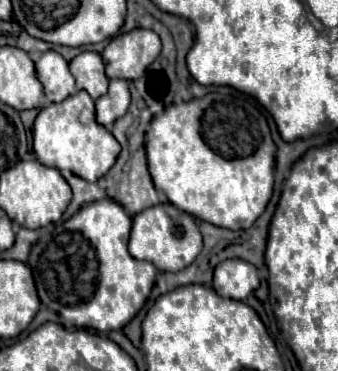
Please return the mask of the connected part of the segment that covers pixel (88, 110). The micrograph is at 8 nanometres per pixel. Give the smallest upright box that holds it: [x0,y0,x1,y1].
[34,92,120,182]

